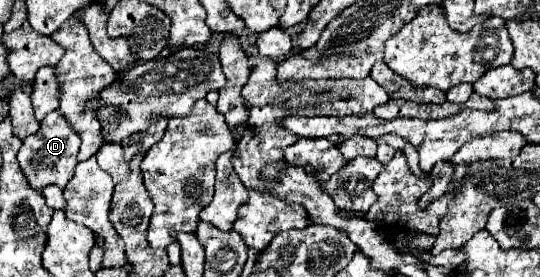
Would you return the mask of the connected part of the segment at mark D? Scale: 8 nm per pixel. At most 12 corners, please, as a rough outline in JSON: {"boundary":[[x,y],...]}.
{"boundary":[[57,111],[23,139],[17,161],[33,189],[63,189],[79,135]]}

